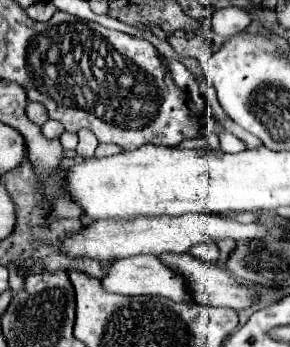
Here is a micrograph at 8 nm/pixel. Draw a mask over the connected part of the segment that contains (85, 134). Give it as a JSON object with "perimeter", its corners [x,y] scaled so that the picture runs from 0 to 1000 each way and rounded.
{"perimeter":[[[283,372],[283,378],[269,383],[269,395],[276,395],[276,412],[269,412],[269,424],[262,424],[262,441],[269,441],[276,452],[324,452],[324,429],[331,429],[331,418],[338,418],[338,401],[331,401],[324,389],[310,389],[303,372]]]}

